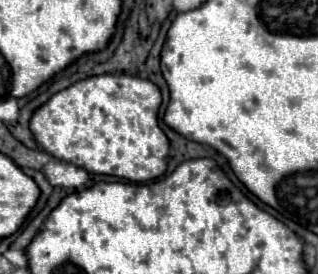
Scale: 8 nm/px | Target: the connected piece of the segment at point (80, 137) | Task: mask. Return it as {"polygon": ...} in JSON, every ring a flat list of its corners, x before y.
{"polygon":[[103,74,91,76,87,80,75,82,71,88,57,92,43,104,31,118,31,132,35,140,51,156,75,164,89,174,107,174,125,178,131,182,151,182,165,174,169,162,169,140,159,128,159,106,161,90,145,78,127,76,127,74]]}

